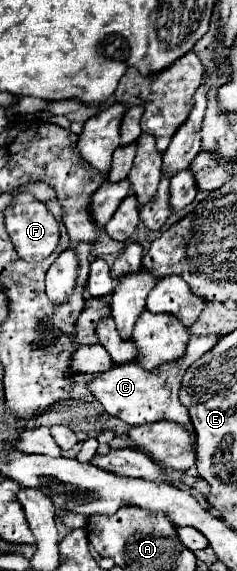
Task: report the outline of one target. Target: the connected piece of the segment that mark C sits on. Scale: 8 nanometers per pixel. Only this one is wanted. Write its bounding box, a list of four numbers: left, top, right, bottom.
[89,335,221,437]

